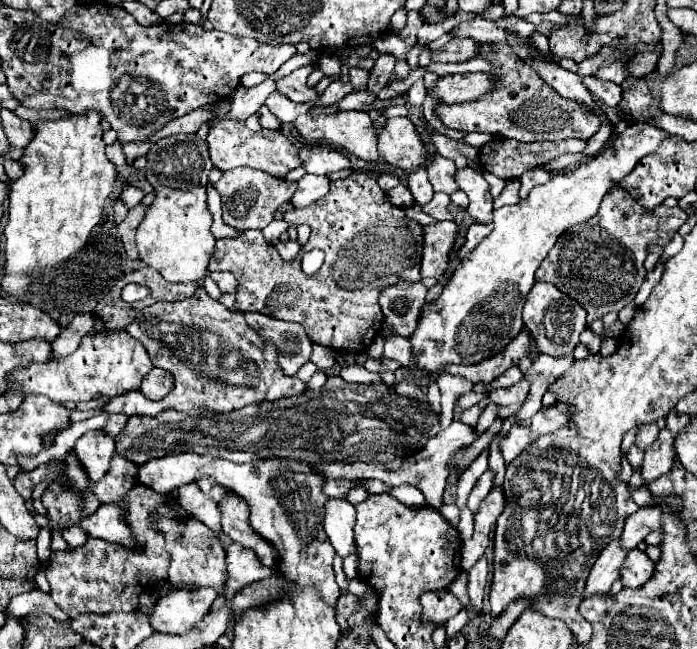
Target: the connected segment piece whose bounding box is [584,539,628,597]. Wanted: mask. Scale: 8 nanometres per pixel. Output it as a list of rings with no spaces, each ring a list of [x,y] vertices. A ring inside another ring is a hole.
[[[620,539],[610,541],[604,551],[600,553],[600,557],[596,559],[588,581],[586,581],[586,597],[594,595],[594,593],[606,593],[610,591],[610,585],[620,579],[620,567],[624,565],[624,559],[628,557],[628,551],[624,551],[624,547],[620,547]]]

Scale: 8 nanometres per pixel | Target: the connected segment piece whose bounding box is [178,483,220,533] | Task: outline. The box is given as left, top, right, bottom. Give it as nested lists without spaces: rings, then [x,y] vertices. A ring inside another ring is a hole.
[[[196,483],[184,485],[178,489],[180,495],[180,503],[184,503],[184,507],[188,507],[188,511],[192,511],[192,515],[196,515],[196,519],[200,519],[206,527],[212,527],[212,531],[220,531],[220,507],[214,499],[208,499],[200,487],[196,487]]]

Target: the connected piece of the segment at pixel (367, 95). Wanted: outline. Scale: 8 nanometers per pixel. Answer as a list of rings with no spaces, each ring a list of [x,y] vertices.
[[[358,91],[358,93],[350,93],[350,95],[342,97],[342,99],[336,103],[336,107],[338,107],[340,111],[346,111],[346,109],[364,111],[366,107],[372,109],[372,103],[374,103],[376,99],[378,99],[378,97],[376,97],[374,93],[370,93],[370,91]]]

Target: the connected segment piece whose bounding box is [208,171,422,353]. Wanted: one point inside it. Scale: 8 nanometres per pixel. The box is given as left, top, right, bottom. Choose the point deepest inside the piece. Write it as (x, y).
(376, 246)

